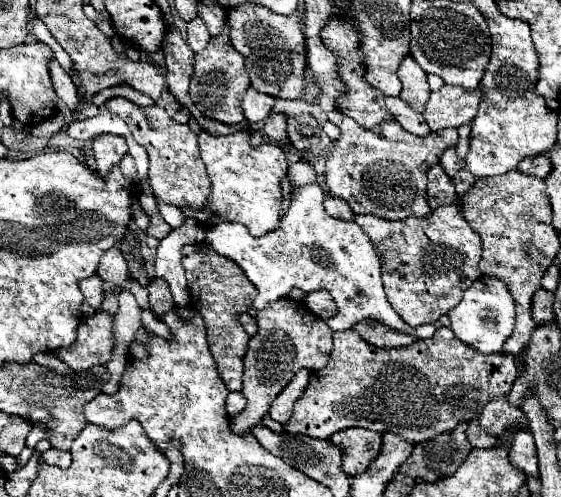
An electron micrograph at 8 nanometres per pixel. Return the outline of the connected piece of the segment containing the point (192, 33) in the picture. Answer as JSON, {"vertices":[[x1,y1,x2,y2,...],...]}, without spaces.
{"vertices":[[195,18,195,20,191,20,191,22,187,24,187,44,189,44,195,52,201,52,201,50,207,46,209,40,211,40,209,30,207,30,207,26,205,26,199,18]]}

